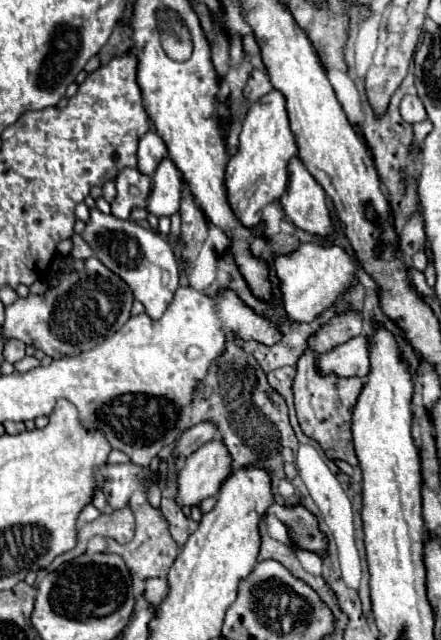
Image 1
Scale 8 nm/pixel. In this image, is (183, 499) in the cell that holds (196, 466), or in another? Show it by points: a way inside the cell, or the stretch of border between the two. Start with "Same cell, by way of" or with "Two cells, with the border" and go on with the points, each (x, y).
Same cell, by way of (193, 483)

